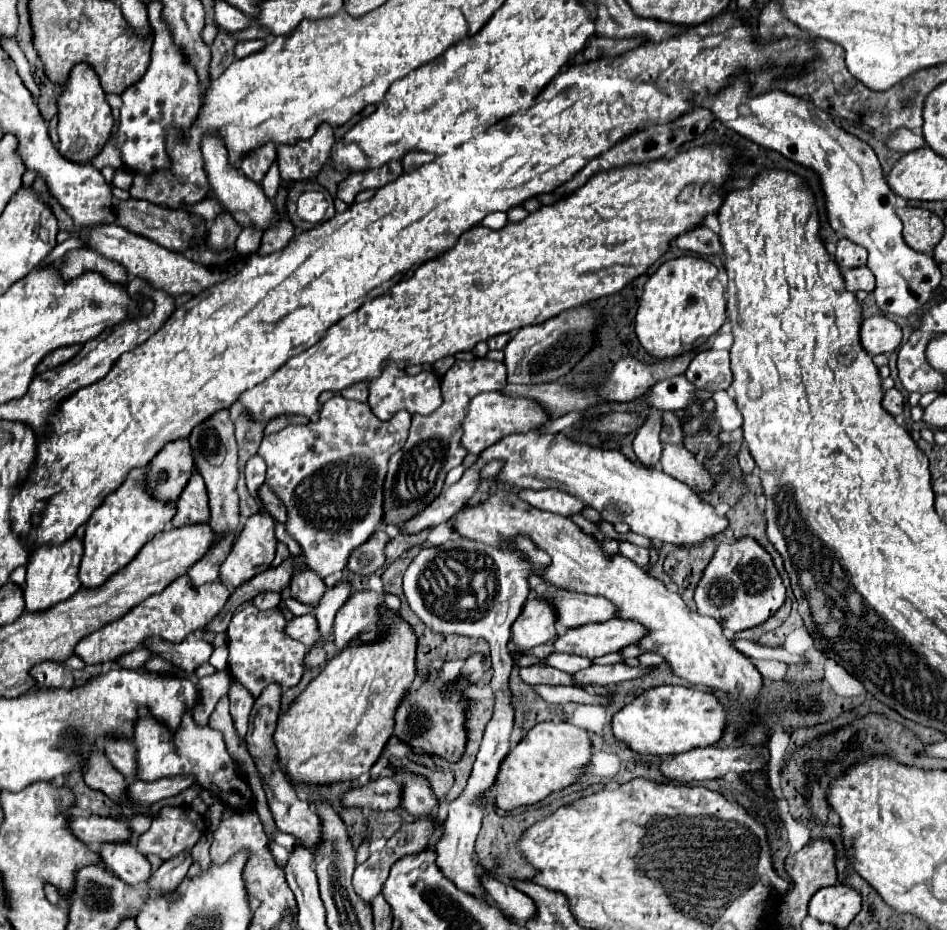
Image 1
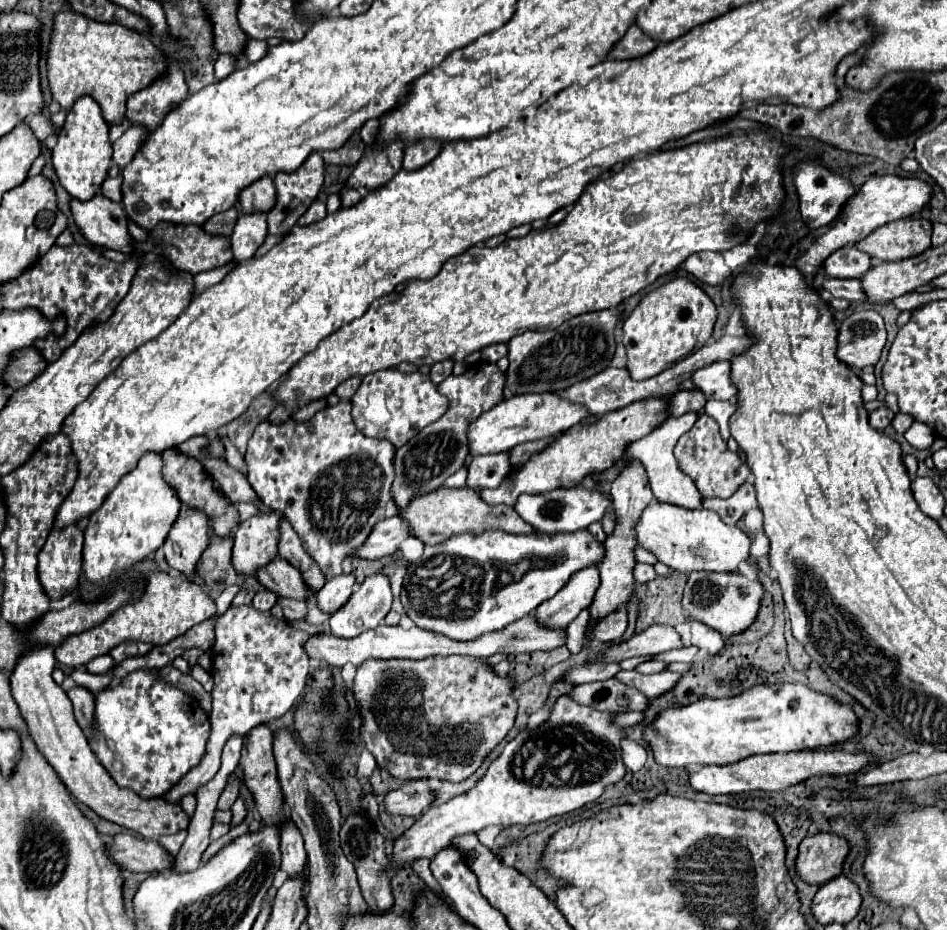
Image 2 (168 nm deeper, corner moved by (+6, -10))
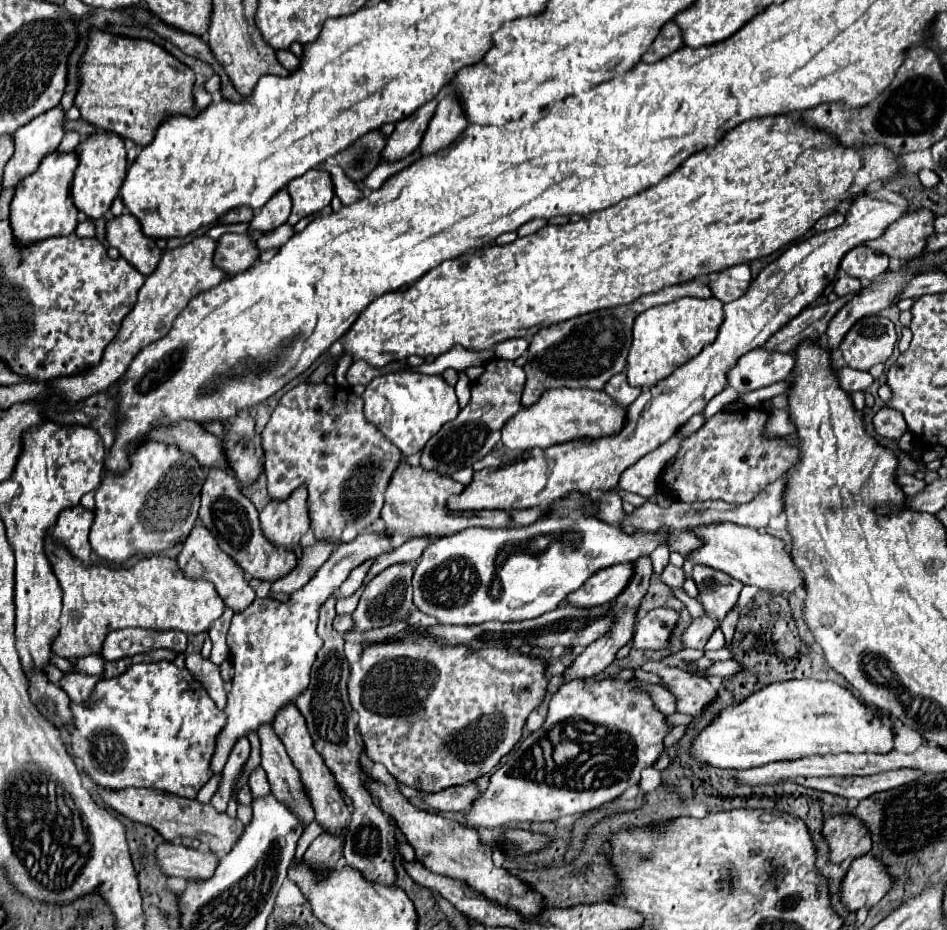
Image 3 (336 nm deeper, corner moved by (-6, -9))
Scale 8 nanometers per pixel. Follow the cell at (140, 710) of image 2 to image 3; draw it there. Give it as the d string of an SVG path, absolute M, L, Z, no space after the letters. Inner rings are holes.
M172 662L134 664L124 674L110 680L100 680L100 676L88 676L82 672L72 672L64 676L60 686L68 692L70 700L76 702L72 704L72 752L78 760L82 760L86 776L94 784L102 784L104 788L112 790L130 786L150 788L172 792L184 798L196 798L198 790L212 778L208 764L214 752L216 734L224 726L224 712L214 704L204 686L188 674L186 668L176 668Z

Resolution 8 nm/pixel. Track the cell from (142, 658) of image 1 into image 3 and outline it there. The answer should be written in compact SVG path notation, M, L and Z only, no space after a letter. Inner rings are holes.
M86 656L84 660L76 662L76 670L78 672L86 672L86 674L96 674L102 676L104 674L104 658L102 656Z

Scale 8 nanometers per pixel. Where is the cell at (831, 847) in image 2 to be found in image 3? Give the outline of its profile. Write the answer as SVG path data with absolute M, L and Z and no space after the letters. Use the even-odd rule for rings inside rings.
M842 814L828 818L822 828L822 836L828 842L828 858L834 864L844 860L854 860L870 852L872 842L868 830L860 824L860 820L852 820L852 816Z

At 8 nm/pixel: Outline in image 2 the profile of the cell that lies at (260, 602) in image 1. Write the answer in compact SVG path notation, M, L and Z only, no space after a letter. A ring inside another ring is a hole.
M258 591L258 593L254 595L252 605L256 605L258 611L270 611L276 601L278 601L278 593L272 593L272 591Z

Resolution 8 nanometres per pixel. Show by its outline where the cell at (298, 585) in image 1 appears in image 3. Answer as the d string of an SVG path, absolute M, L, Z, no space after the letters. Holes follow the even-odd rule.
M208 468L202 492L200 492L200 520L214 534L218 546L236 560L236 564L252 578L274 582L296 568L296 554L284 548L274 548L260 530L258 510L240 492L236 478L220 468Z

